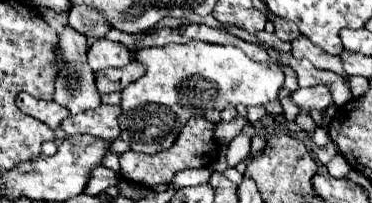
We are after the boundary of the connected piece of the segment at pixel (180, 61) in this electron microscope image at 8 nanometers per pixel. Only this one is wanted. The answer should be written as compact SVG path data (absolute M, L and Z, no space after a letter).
M189 41L187 45L165 45L165 47L149 47L141 49L135 53L137 61L147 65L147 73L139 79L127 85L121 91L121 117L119 117L119 127L121 127L121 139L139 153L159 153L169 149L177 135L181 133L183 125L197 115L205 115L205 111L223 111L227 105L263 105L269 115L277 117L283 115L281 103L279 103L279 91L283 87L285 75L279 63L255 63L251 61L243 51L235 47L225 47L225 45L211 45L203 41Z

